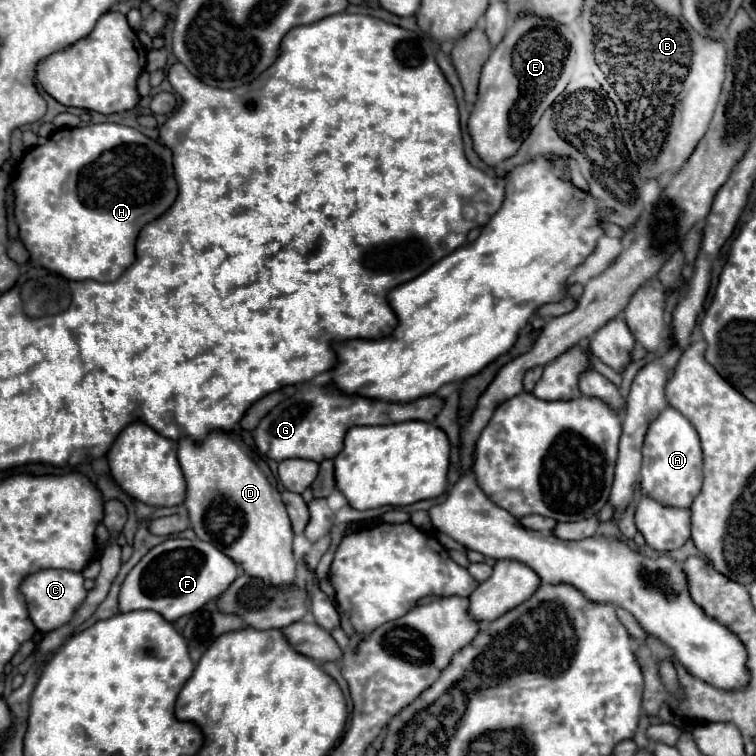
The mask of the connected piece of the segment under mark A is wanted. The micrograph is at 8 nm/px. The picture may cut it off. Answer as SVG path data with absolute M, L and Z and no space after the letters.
M667 406L649 426L643 442L643 468L639 480L641 496L663 506L691 508L703 484L703 450L693 424L675 408Z

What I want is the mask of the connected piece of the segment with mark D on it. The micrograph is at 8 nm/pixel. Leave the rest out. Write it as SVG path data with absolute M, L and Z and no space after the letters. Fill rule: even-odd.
M211 432L211 436L207 436L201 444L197 446L189 438L179 440L179 464L187 480L185 506L189 512L191 528L195 530L197 538L213 542L223 554L227 554L237 564L237 568L243 574L255 576L257 580L263 580L267 586L291 586L295 582L297 566L291 552L293 530L269 466L263 462L259 454L247 450L235 436L227 432Z

